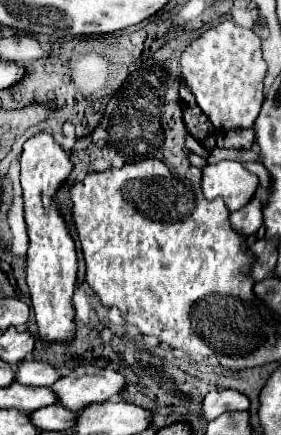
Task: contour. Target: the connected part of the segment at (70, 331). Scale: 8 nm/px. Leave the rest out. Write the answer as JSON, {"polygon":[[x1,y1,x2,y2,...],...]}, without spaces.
{"polygon":[[38,133,30,141,24,143,20,155,20,183,22,183,22,197,24,197,24,219,28,225,28,239,30,247,26,253,26,283,32,295,32,307,36,313,36,323,40,337,44,341,70,341,74,337,74,305,72,305,72,289,76,285,76,251,74,239,66,227,66,221,54,201,54,195,64,185,72,171,72,161,60,147,60,143,50,133]]}

